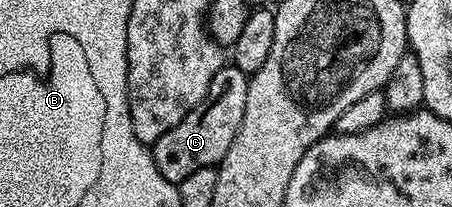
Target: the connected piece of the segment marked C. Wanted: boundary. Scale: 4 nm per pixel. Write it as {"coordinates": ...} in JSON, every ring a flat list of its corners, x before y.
{"coordinates":[[235,66,220,68,210,82,206,98,202,98,202,102,198,102,198,106,194,106,190,114,178,122,178,126,166,130,166,134,162,134,162,138,151,145,150,151,162,178,177,185,182,182,182,178,194,174,194,170,219,165,242,126,242,114,246,114,248,81,246,73]]}

